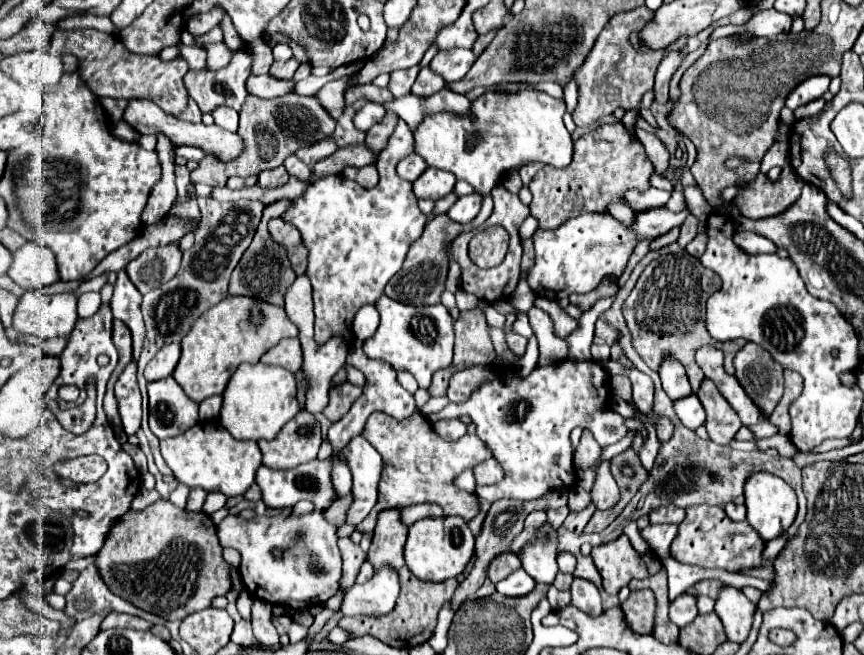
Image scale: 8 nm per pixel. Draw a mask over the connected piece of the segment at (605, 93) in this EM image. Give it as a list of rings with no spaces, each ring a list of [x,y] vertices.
[[[641,6],[631,12],[621,12],[615,14],[599,34],[599,38],[593,44],[593,50],[581,66],[581,74],[577,74],[579,104],[573,112],[573,122],[577,126],[595,124],[599,118],[613,114],[613,110],[617,108],[637,110],[643,94],[653,88],[653,76],[657,72],[657,62],[661,62],[661,56],[665,56],[671,50],[681,50],[685,46],[687,40],[681,38],[681,42],[677,42],[677,46],[669,46],[669,50],[645,50],[641,44],[639,50],[635,50],[629,44],[629,36],[631,32],[639,34],[641,26],[645,26],[649,18],[653,18],[653,12],[647,6]]]

